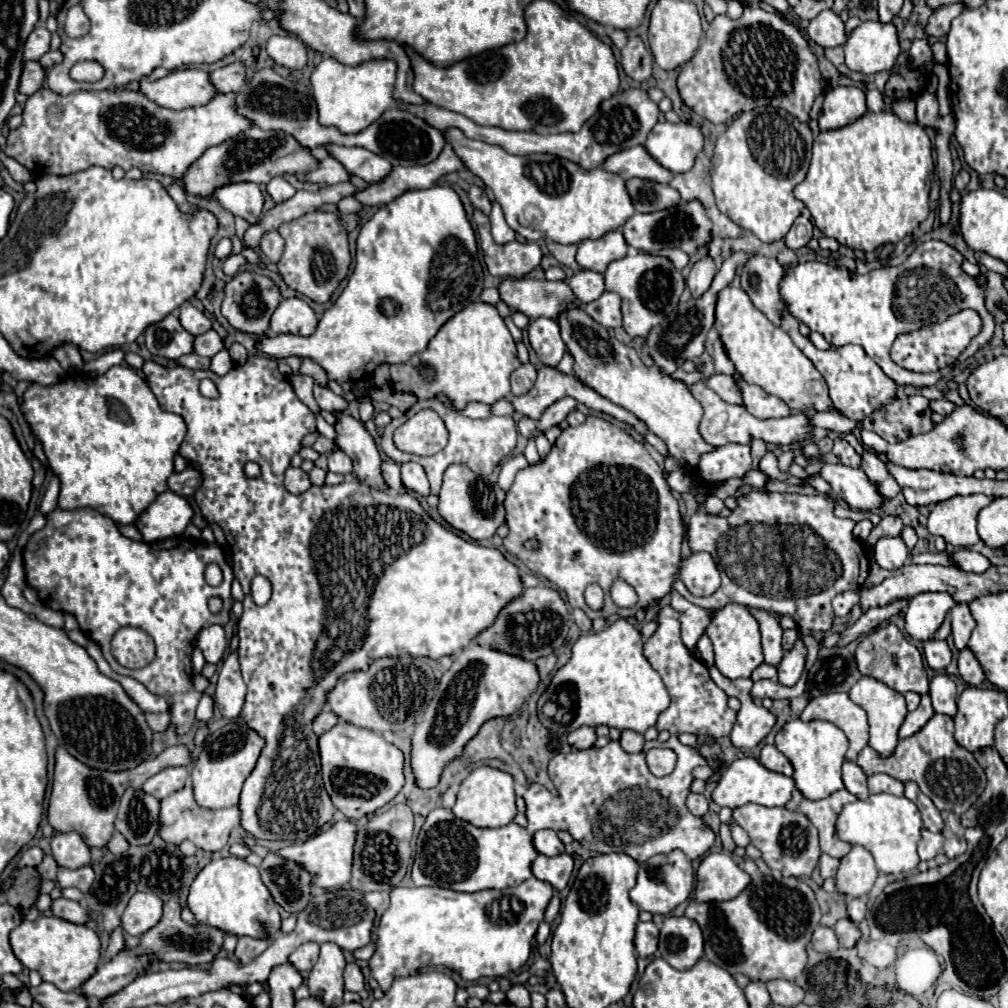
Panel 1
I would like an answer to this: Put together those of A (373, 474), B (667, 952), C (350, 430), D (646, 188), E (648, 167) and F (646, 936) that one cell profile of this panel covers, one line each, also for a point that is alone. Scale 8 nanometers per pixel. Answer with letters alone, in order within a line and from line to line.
A C
B
D
E
F

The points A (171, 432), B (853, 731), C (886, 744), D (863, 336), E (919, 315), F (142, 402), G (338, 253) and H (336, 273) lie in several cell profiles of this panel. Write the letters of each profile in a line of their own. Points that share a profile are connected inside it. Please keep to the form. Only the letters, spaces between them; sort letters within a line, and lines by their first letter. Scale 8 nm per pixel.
A F
B
C
D E
G H

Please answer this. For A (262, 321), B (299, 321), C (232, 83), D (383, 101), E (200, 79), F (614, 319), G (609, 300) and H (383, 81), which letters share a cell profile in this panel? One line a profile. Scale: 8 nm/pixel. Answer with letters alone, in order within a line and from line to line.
A
B
C
D H
E
F G

